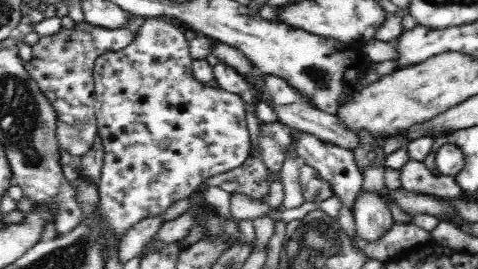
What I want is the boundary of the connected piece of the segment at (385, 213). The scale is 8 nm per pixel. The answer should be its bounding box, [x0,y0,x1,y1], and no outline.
[351,191,393,242]

